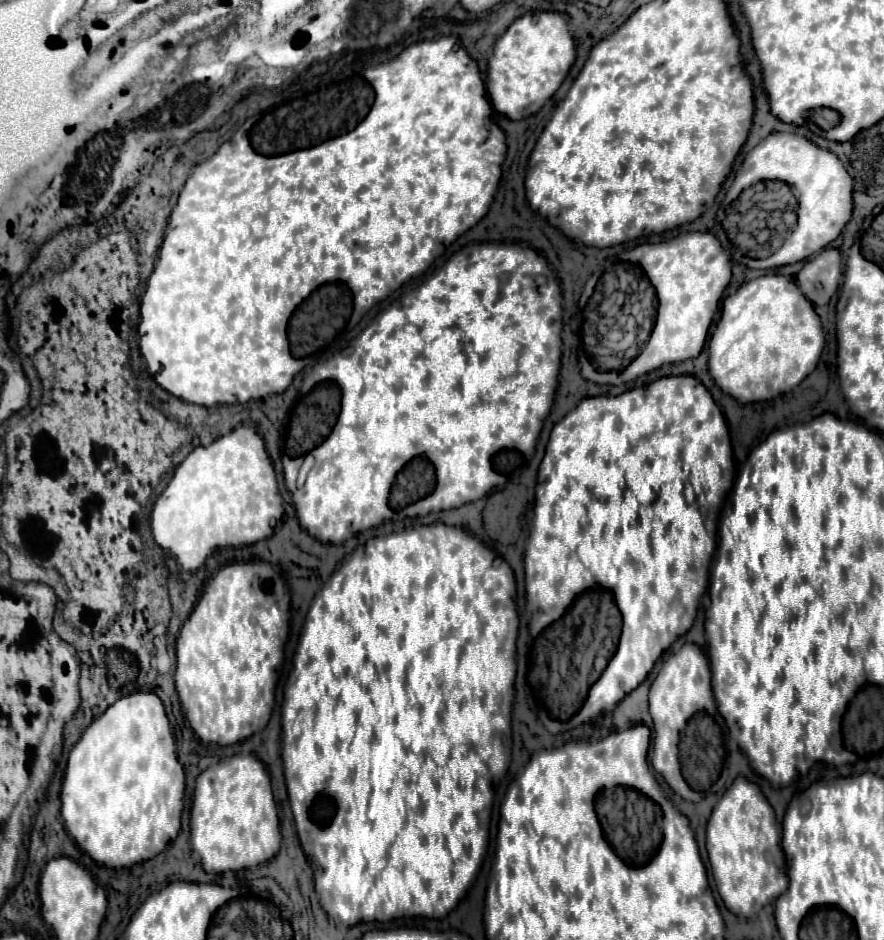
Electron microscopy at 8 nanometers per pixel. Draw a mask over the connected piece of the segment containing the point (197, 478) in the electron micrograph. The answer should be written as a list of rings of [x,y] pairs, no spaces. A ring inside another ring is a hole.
[[[239,424],[213,444],[195,448],[177,466],[173,480],[153,504],[151,534],[181,574],[193,574],[217,548],[245,548],[269,538],[271,524],[281,518],[281,496],[263,438],[255,426]]]

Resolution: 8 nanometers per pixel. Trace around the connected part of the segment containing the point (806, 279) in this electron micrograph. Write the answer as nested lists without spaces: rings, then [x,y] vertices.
[[[823,250],[809,260],[795,276],[801,294],[813,304],[823,306],[839,288],[841,256],[837,250]]]

